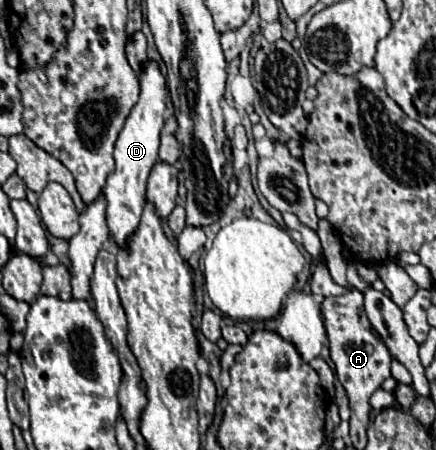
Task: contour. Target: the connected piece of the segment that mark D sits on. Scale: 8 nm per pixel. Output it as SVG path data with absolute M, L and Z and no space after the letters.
M148 60L144 66L144 72L140 74L140 98L136 106L130 110L124 128L118 134L116 146L114 146L114 160L116 168L108 176L104 194L106 194L106 218L110 228L110 238L118 246L126 246L126 238L134 234L144 202L146 202L146 180L152 170L152 166L158 162L158 148L160 148L160 132L164 126L164 110L166 110L166 80L158 66L158 62Z

